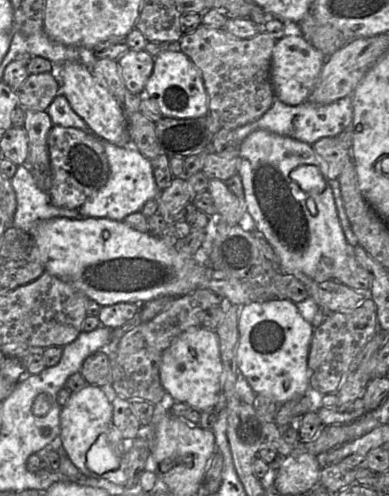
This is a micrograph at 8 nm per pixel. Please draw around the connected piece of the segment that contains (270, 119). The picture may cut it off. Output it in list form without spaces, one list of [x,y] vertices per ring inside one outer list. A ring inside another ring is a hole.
[[[347,95],[329,104],[316,104],[306,100],[299,105],[288,105],[276,97],[271,107],[258,120],[235,129],[236,140],[241,143],[251,132],[265,129],[279,135],[314,144],[323,137],[336,137],[353,121],[353,99]]]

